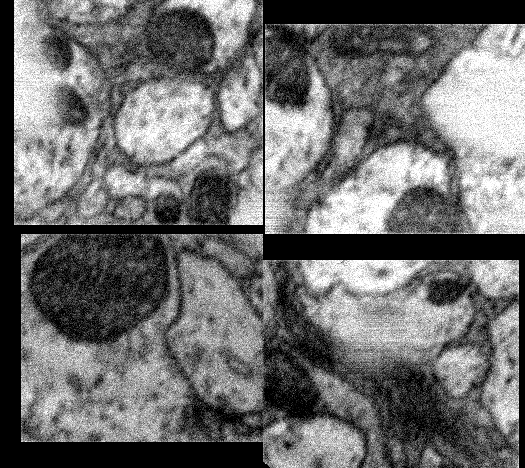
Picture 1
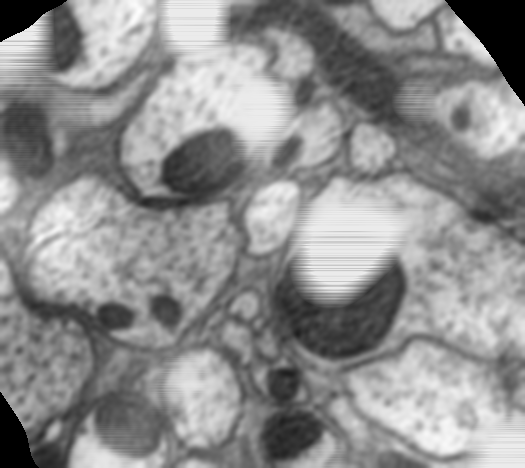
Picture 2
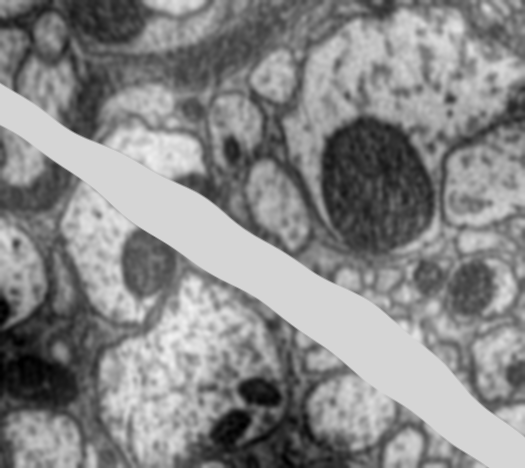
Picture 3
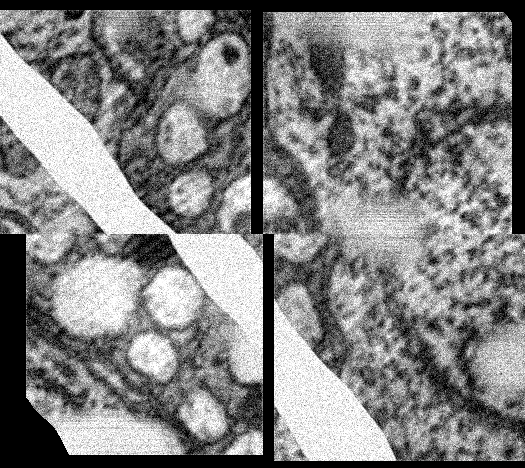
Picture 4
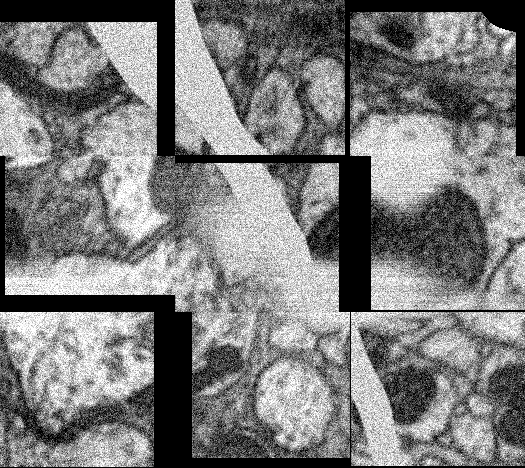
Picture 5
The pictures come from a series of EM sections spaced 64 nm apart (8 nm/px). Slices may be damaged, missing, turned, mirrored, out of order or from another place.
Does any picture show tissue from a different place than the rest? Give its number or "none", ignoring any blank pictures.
4

